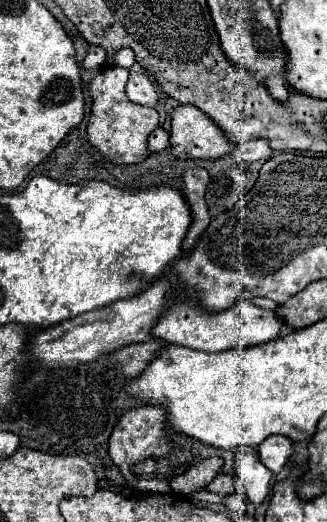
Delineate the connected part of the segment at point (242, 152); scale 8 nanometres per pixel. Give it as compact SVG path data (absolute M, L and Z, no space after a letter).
M250 140L246 144L240 144L232 154L238 162L256 162L262 158L270 158L272 150L266 140Z

